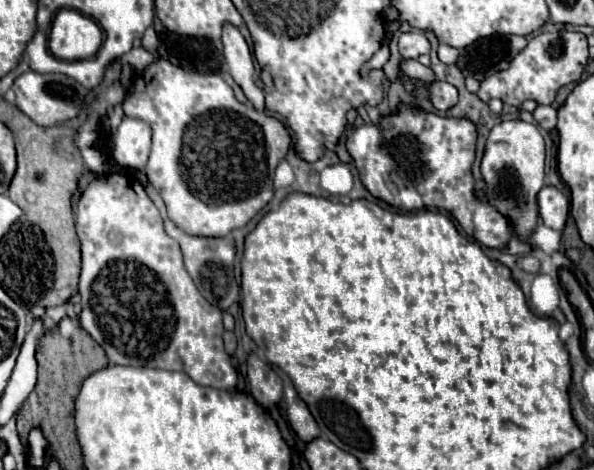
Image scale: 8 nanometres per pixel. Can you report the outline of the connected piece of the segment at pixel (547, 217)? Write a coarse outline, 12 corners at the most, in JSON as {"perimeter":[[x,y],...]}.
{"perimeter":[[545,185],[537,197],[547,227],[563,231],[569,199]]}

